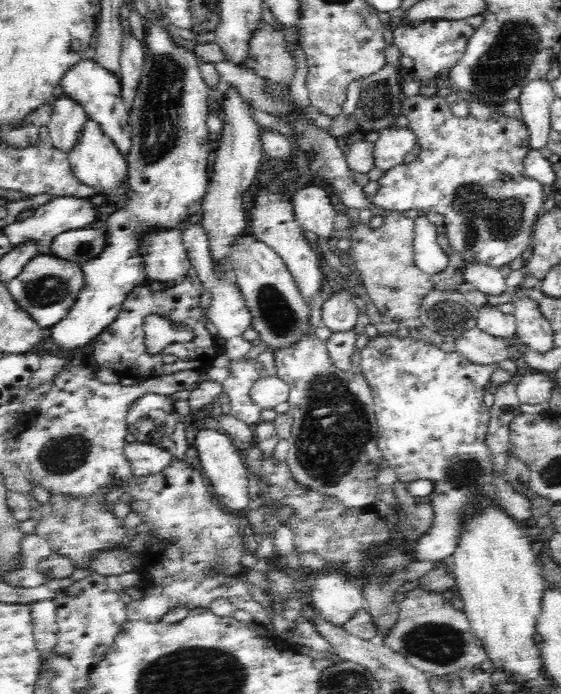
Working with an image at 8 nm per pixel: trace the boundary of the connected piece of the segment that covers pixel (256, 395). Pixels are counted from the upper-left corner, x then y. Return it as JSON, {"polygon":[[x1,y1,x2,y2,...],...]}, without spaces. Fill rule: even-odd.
{"polygon":[[277,376,260,377,250,388,248,397,260,410,274,409,281,402,286,402,291,388]]}

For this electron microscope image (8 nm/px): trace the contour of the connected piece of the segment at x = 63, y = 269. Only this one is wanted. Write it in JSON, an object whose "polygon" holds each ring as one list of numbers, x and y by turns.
{"polygon":[[37,254,15,280,9,282,7,289,22,310,26,310,41,329,51,329,68,315,84,285,85,278,79,264,63,261,50,254]]}

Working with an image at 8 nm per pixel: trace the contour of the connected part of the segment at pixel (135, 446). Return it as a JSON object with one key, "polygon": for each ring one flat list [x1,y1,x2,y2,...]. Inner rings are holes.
{"polygon":[[140,440,125,442,122,449,130,472,136,477,156,474,173,458,172,453,166,449]]}

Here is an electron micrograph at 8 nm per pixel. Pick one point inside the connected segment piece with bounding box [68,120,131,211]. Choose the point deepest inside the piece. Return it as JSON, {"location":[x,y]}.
{"location":[97,163]}

